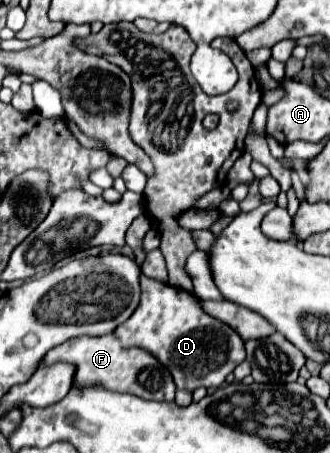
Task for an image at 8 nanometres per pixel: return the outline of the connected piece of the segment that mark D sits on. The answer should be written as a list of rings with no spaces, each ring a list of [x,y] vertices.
[[[140,278],[142,284],[142,298],[140,306],[132,314],[130,320],[116,328],[116,338],[120,340],[122,348],[144,348],[160,364],[164,364],[178,390],[194,392],[196,388],[220,388],[226,376],[244,360],[244,340],[228,328],[228,324],[208,316],[194,294],[146,278]]]

